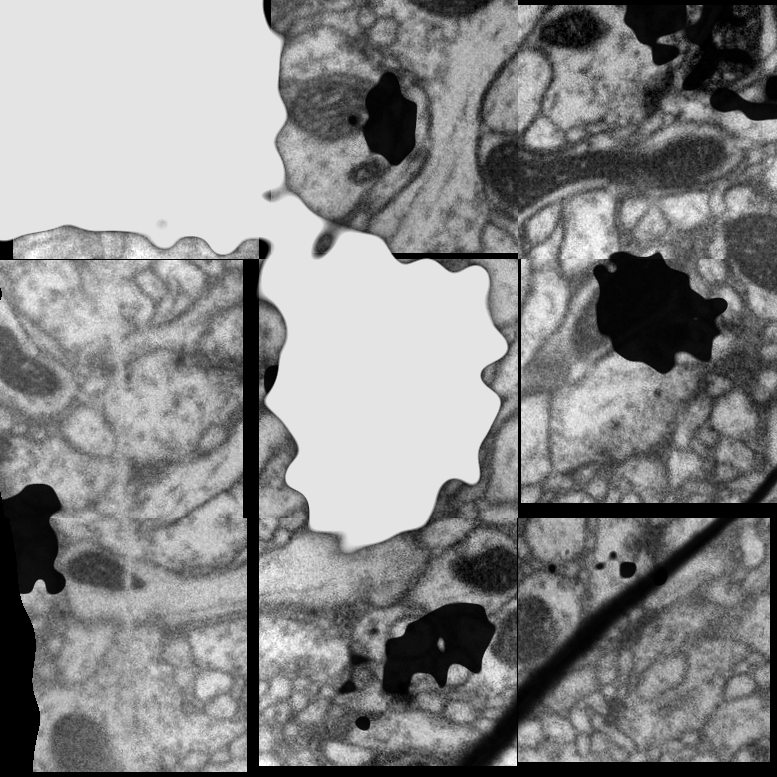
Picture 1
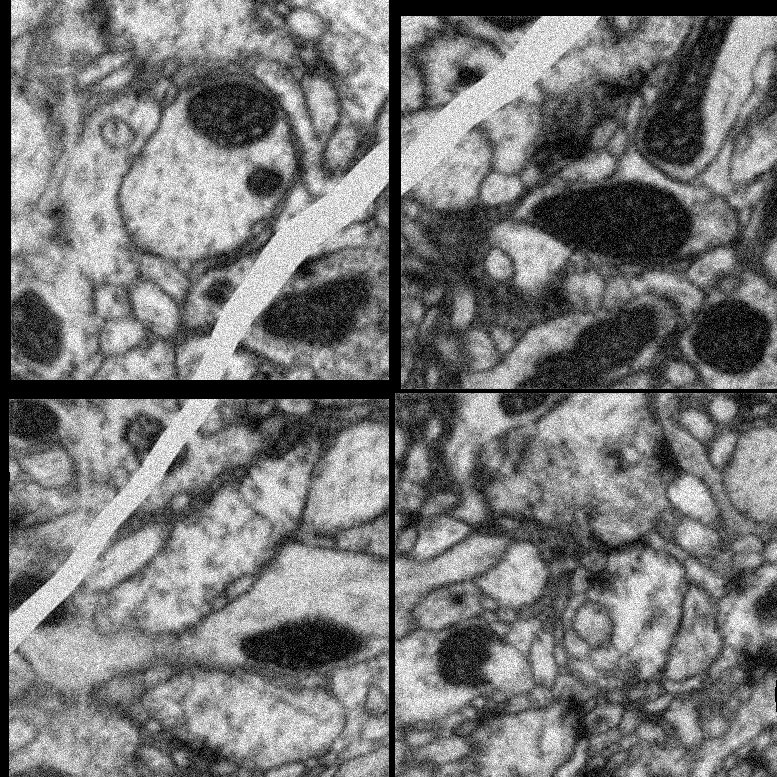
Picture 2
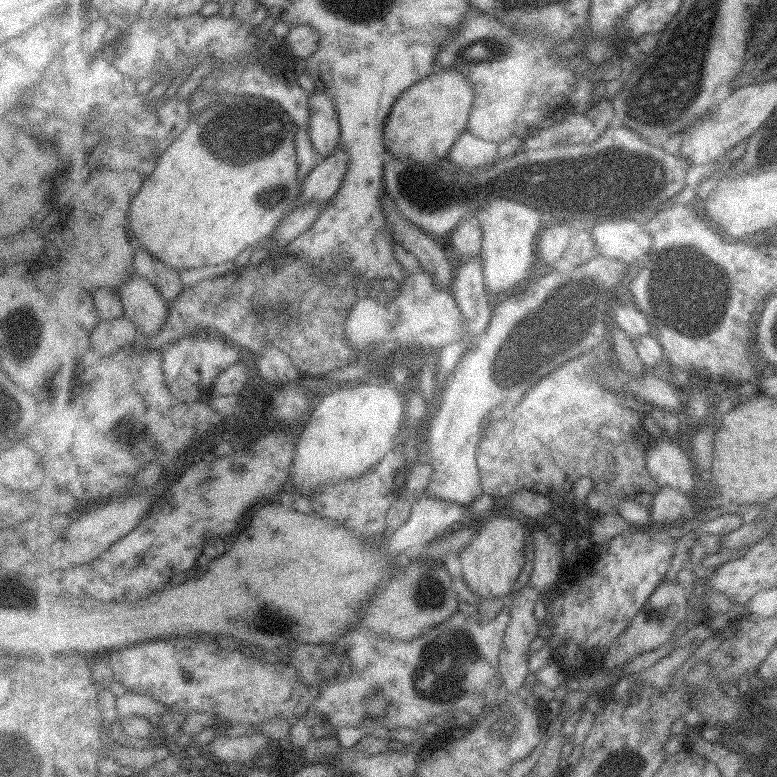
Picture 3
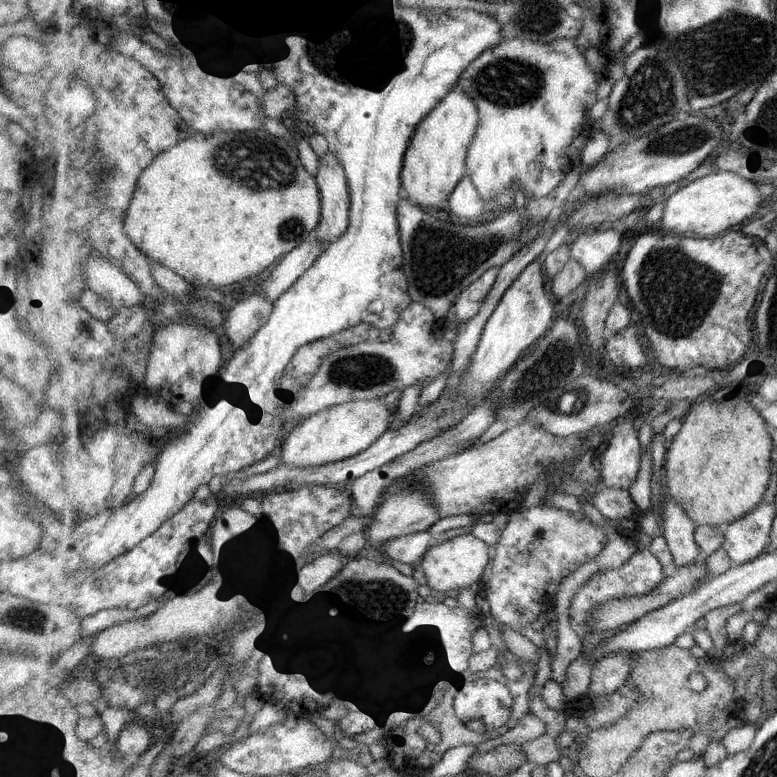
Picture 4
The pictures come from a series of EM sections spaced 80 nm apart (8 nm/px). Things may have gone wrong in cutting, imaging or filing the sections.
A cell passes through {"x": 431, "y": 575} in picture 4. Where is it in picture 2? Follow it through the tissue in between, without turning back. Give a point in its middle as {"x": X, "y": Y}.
{"x": 518, "y": 583}

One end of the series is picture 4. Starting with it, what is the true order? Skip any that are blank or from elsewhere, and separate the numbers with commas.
4, 1, 3, 2

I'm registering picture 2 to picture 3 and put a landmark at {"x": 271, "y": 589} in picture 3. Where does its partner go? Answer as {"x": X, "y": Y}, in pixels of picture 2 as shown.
{"x": 293, "y": 619}

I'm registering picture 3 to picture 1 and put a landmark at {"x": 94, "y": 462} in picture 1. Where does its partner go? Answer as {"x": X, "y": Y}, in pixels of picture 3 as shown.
{"x": 22, "y": 495}

